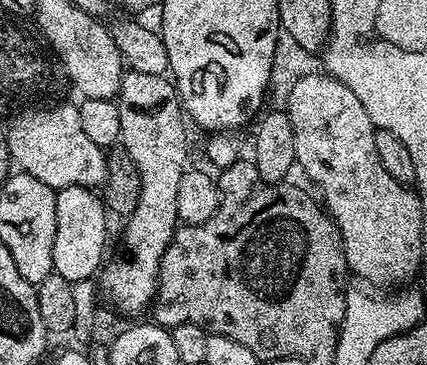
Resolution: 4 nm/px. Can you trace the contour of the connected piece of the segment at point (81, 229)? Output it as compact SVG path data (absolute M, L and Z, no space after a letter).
M66 186L56 193L56 217L58 226L54 230L54 266L53 272L57 272L62 278L66 278L73 286L80 286L83 280L88 280L101 271L105 263L104 243L108 240L108 220L110 213L104 206L103 199L93 189L82 186Z

